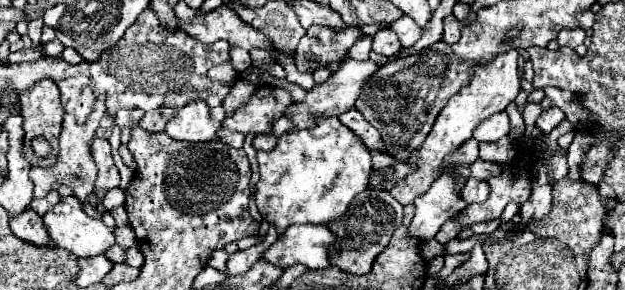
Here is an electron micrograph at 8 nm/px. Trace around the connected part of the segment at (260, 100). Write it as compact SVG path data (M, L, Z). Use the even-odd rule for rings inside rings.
M260 87L244 107L240 107L232 117L222 121L222 127L234 129L242 135L268 135L272 131L274 121L284 115L290 103L292 97L286 89L278 87L272 91L268 87Z

